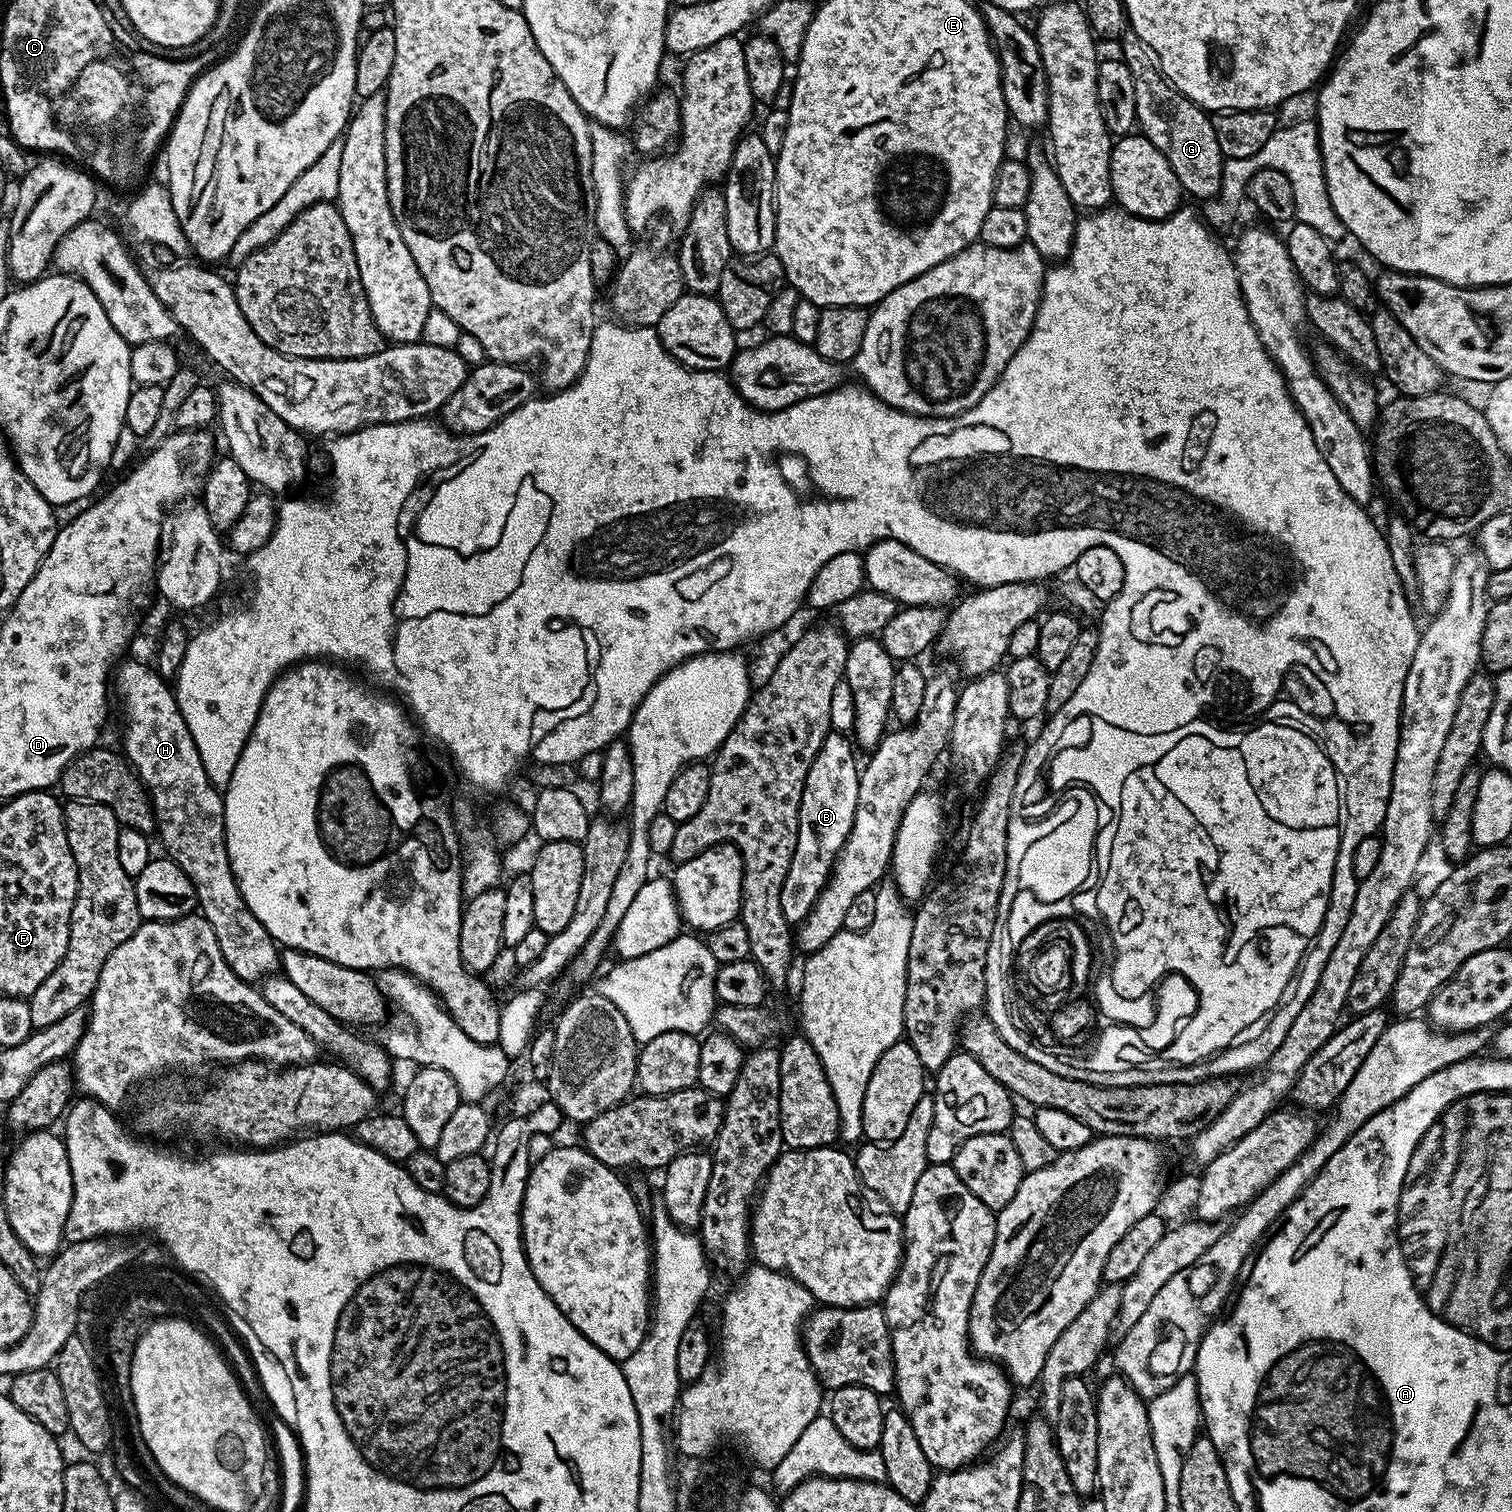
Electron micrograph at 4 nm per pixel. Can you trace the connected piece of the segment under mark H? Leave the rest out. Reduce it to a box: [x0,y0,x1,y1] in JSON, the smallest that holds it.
[114,659,282,982]

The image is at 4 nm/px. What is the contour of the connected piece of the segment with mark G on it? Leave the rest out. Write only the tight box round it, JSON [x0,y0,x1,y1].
[1119,30,1224,202]

